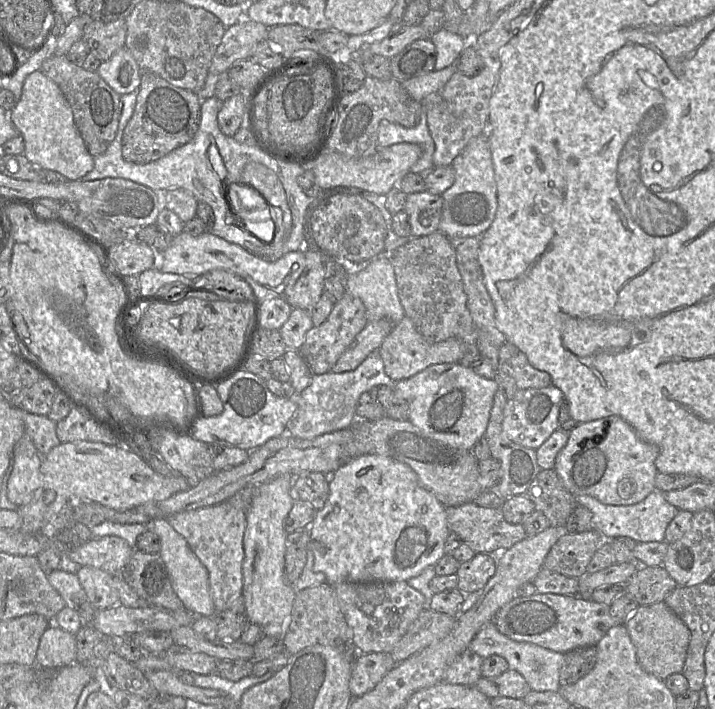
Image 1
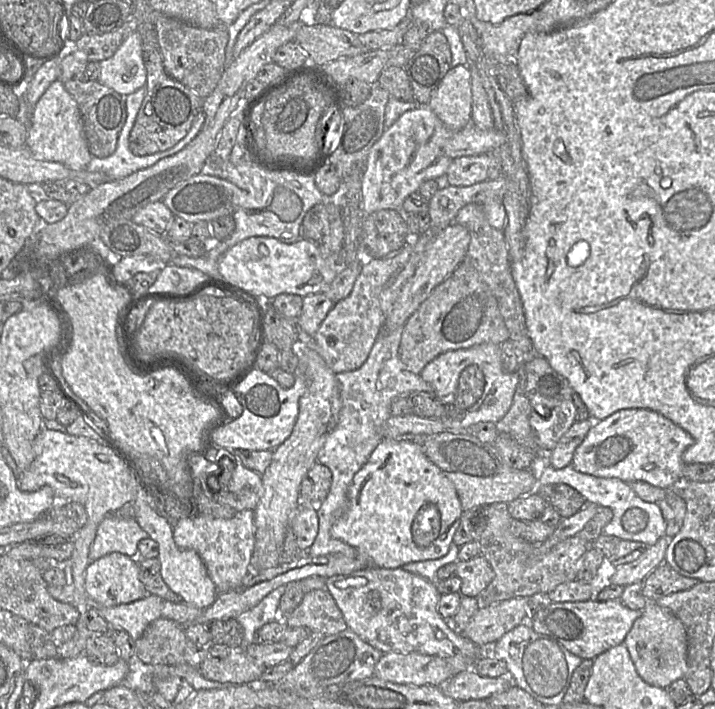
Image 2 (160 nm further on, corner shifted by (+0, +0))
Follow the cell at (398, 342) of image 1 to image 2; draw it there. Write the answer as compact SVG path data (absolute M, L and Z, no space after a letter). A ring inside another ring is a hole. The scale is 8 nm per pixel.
M463 261L408 318L403 326L399 357L408 371L420 375L429 362L445 352L484 343L499 345L508 339L509 331L497 299L475 269Z

